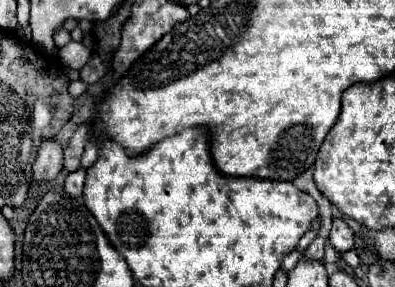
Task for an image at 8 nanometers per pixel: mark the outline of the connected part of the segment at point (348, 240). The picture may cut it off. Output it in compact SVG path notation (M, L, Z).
M333 218L333 228L329 232L329 242L337 252L347 252L353 248L353 230L339 218Z

